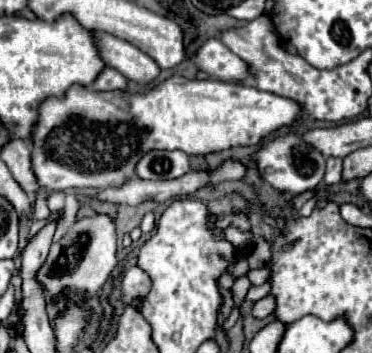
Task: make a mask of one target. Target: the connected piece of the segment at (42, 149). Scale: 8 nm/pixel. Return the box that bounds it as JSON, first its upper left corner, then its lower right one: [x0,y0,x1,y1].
[33,76,303,190]

